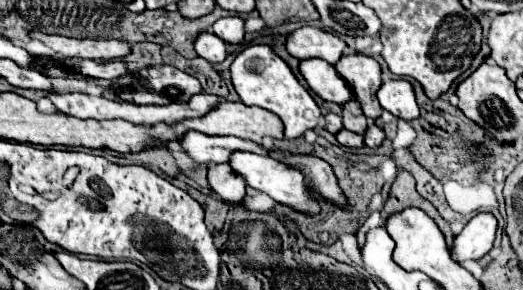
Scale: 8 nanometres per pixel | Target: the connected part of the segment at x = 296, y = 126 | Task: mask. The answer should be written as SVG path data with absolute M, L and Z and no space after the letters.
M248 46L242 50L236 60L230 66L232 84L238 92L240 100L246 106L260 106L264 110L270 110L276 114L284 124L284 136L286 138L300 138L306 130L314 130L320 120L320 108L308 94L308 90L296 80L296 76L290 72L286 62L274 54L270 46Z

